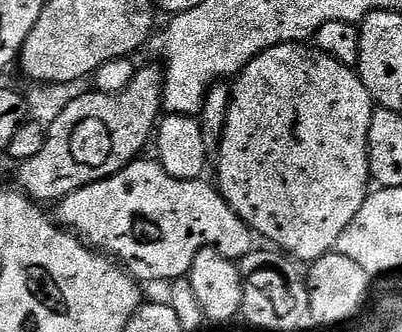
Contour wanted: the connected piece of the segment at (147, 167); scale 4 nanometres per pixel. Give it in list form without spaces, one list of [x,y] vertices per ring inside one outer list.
[[[134,160],[119,172],[98,182],[87,184],[62,198],[55,206],[56,221],[68,227],[92,249],[104,252],[116,260],[141,284],[146,284],[145,282],[169,284],[176,279],[184,279],[195,256],[201,250],[217,250],[223,256],[234,260],[243,259],[254,250],[253,231],[225,203],[225,197],[216,185],[208,186],[205,180],[176,179],[165,171],[160,161],[141,161]]]

